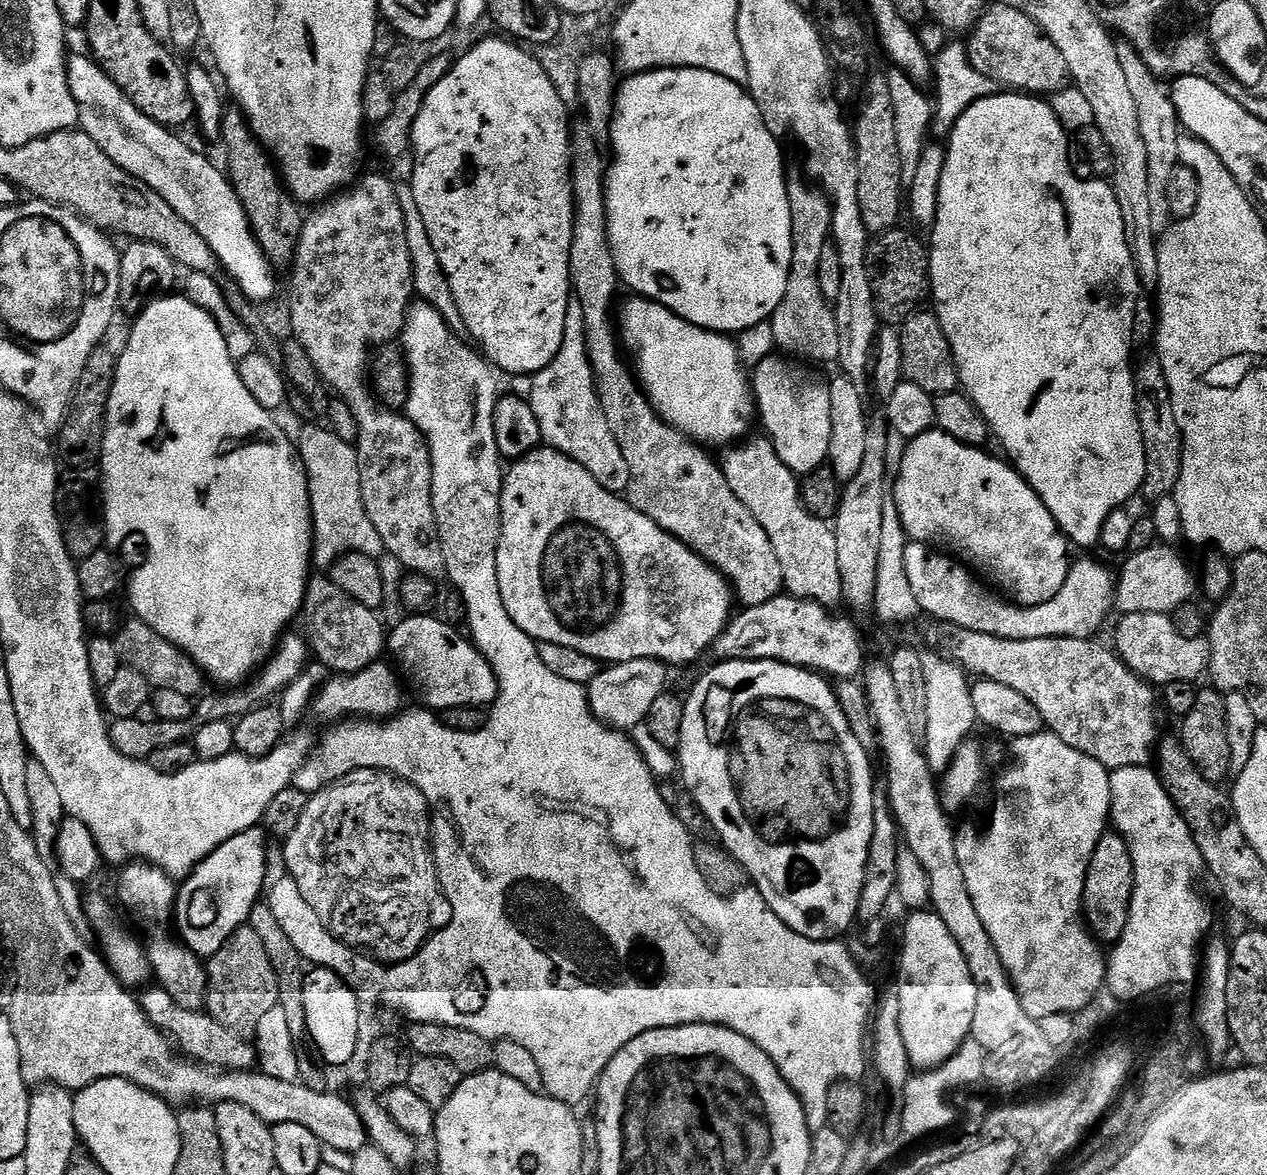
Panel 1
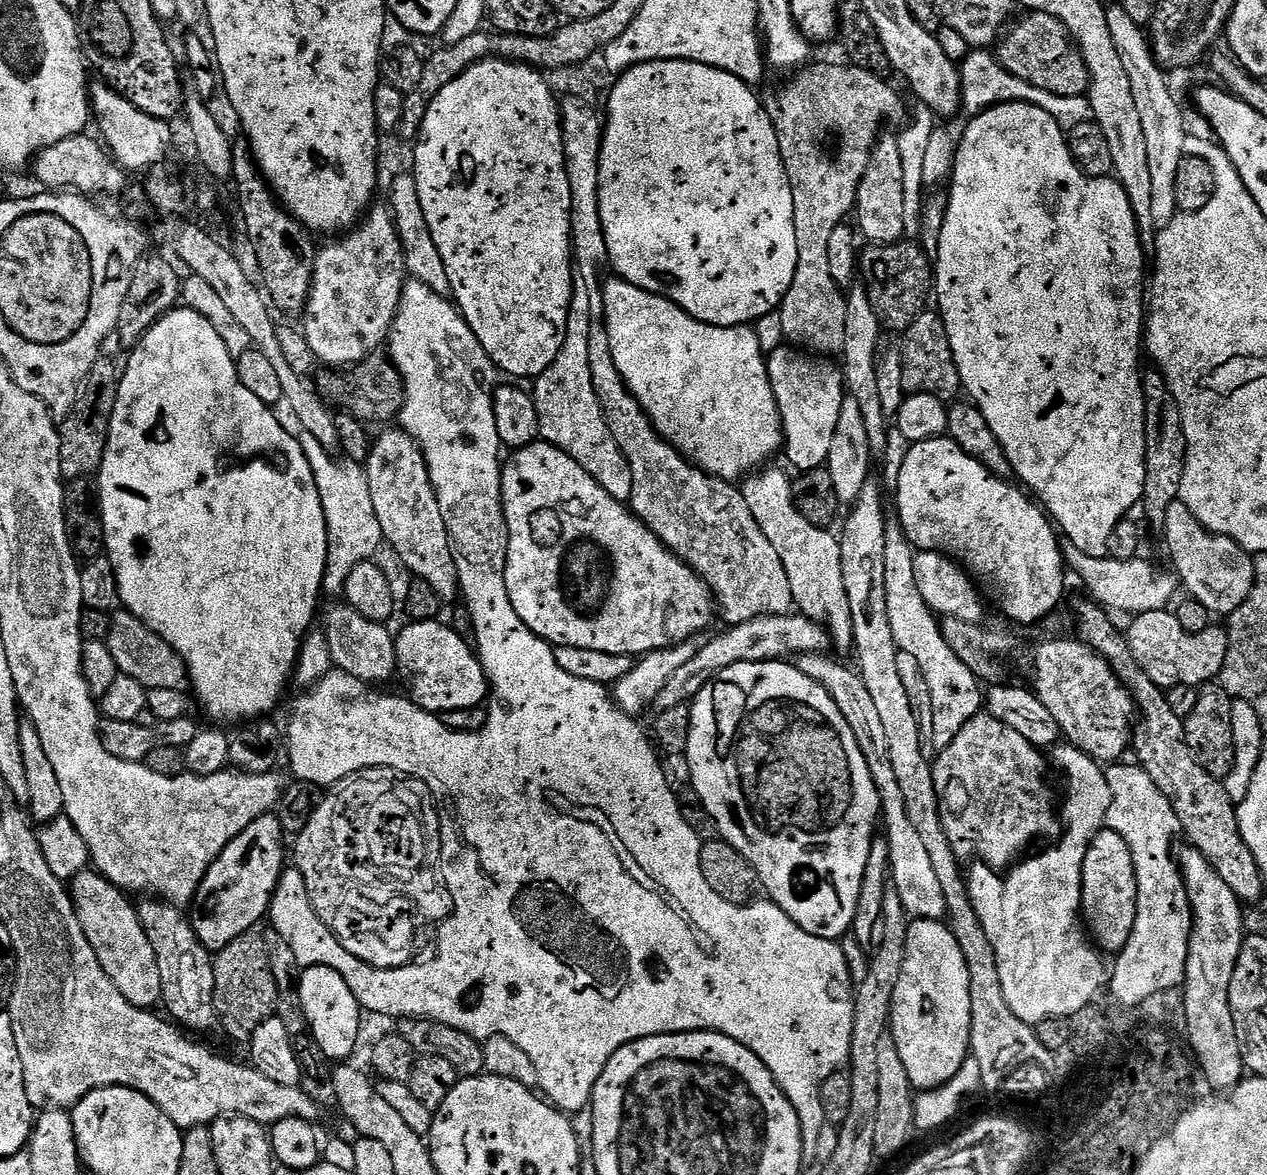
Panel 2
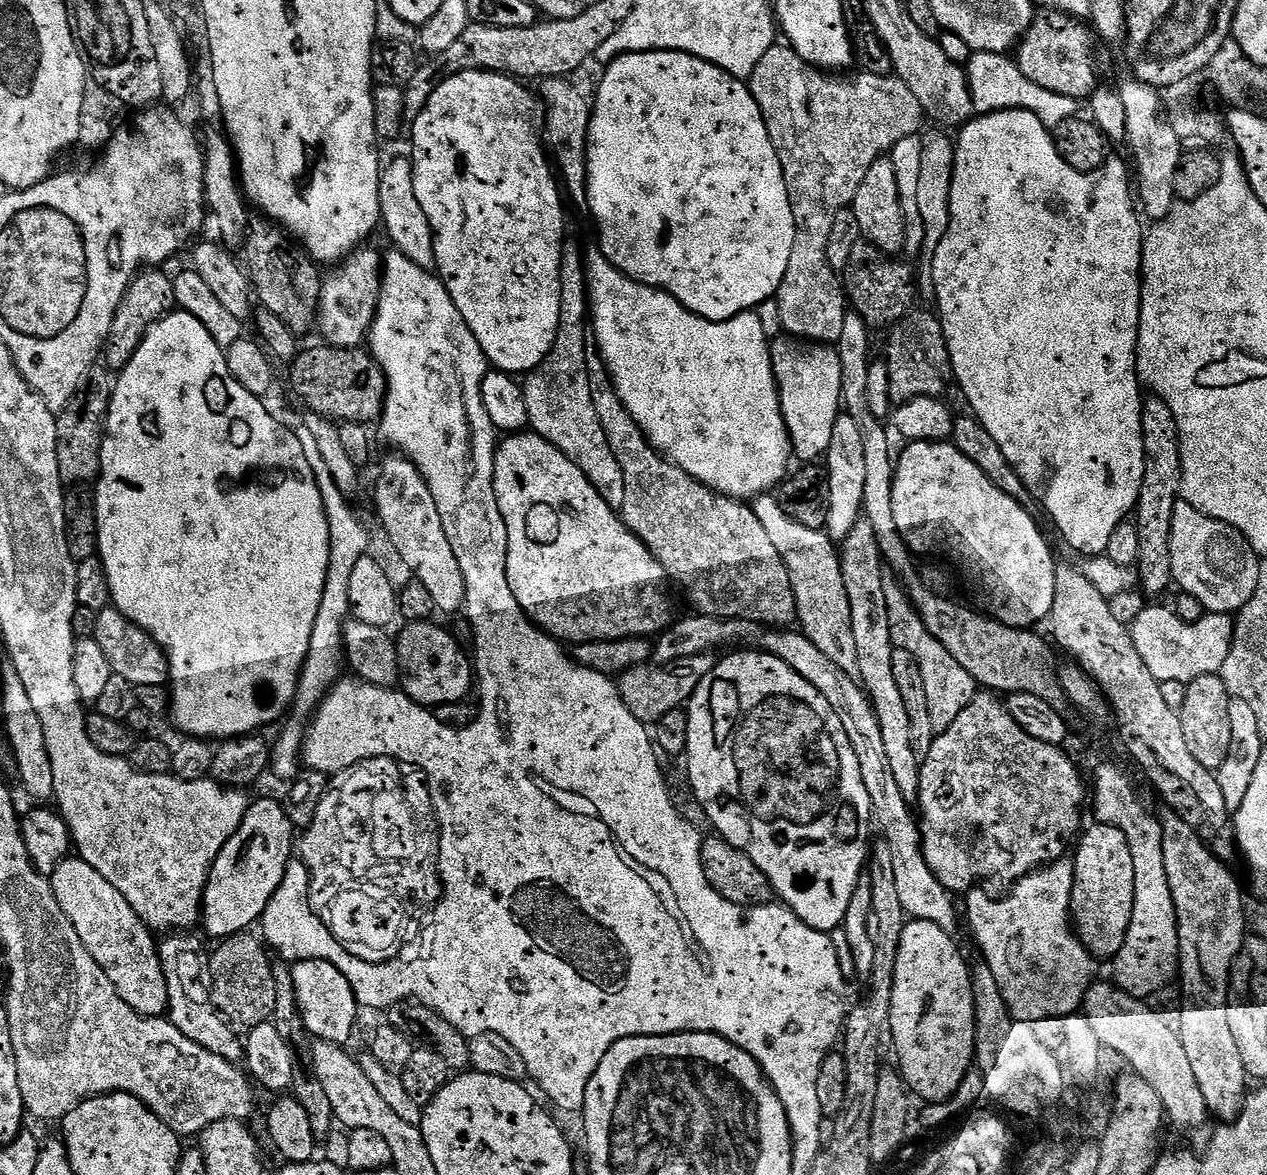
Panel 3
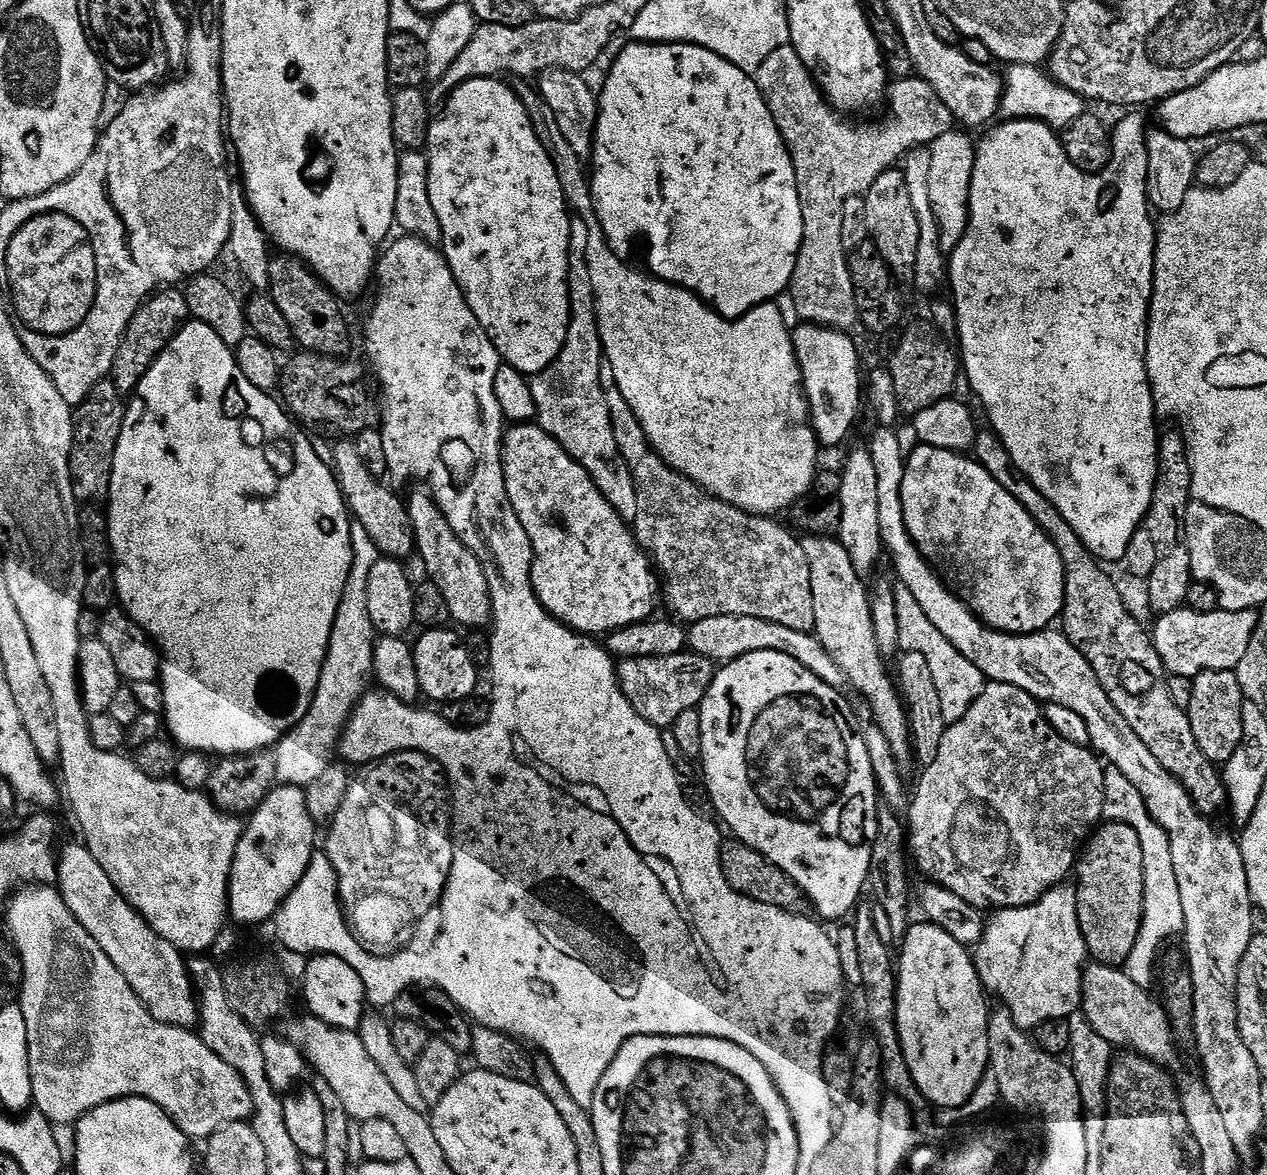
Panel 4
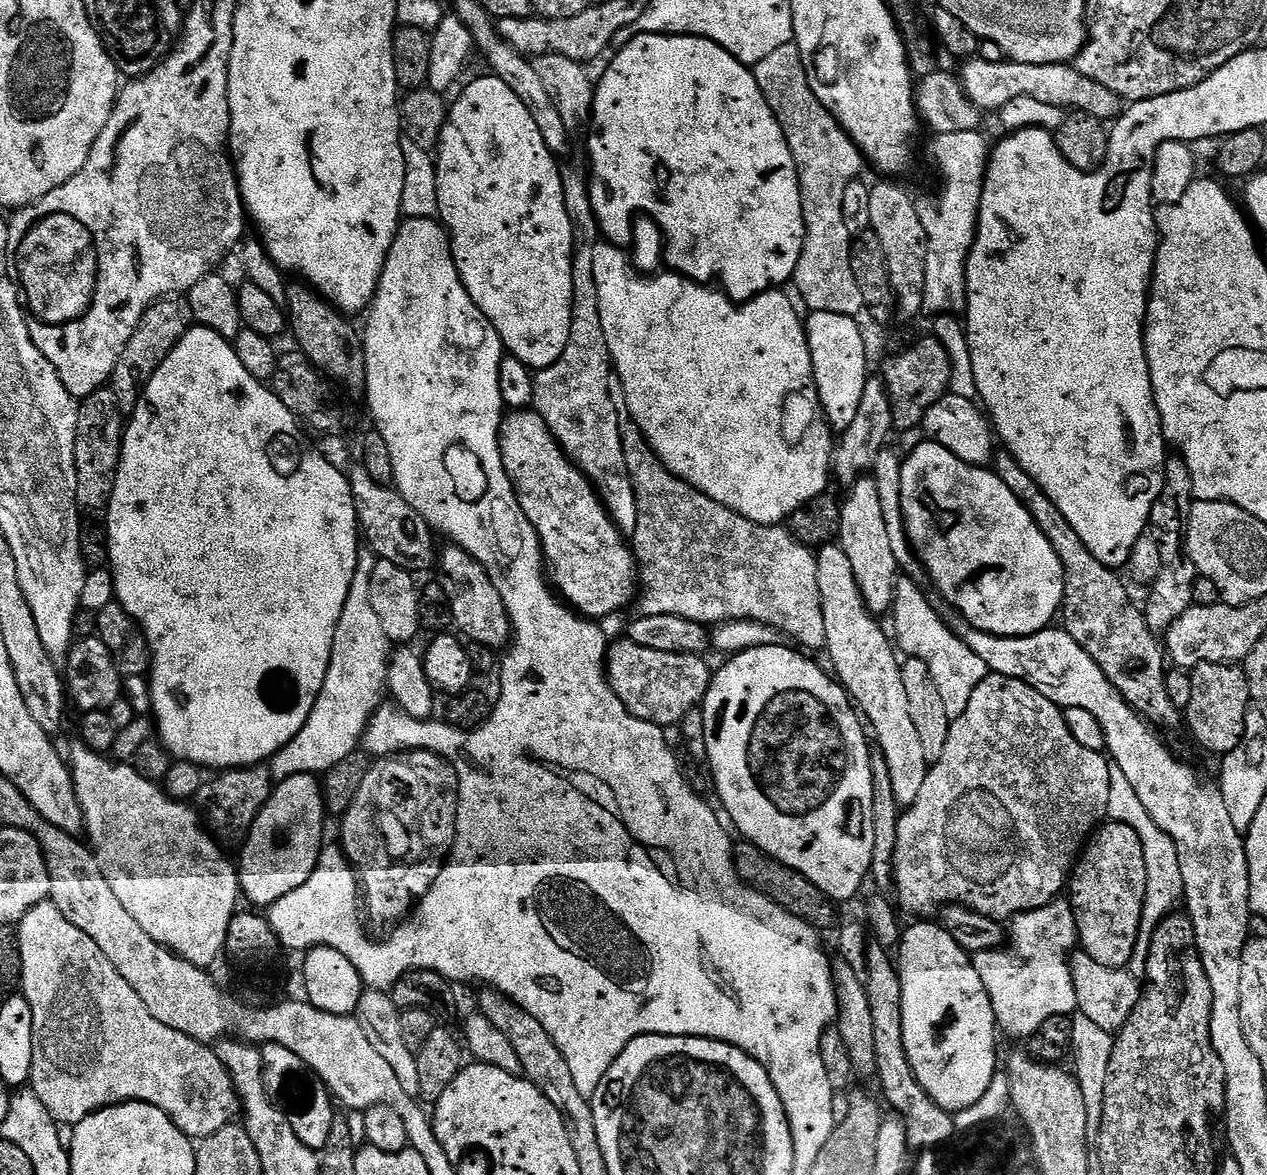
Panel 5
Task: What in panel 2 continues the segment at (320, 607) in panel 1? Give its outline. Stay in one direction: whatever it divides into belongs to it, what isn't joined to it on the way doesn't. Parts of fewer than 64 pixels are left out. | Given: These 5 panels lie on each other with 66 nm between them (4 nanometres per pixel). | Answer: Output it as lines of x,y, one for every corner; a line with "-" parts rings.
344,608
332,609
327,618
328,654
339,671
346,672
352,677
367,684
384,682
395,677
398,667
396,664
396,641
388,626
381,621
366,618
357,610

